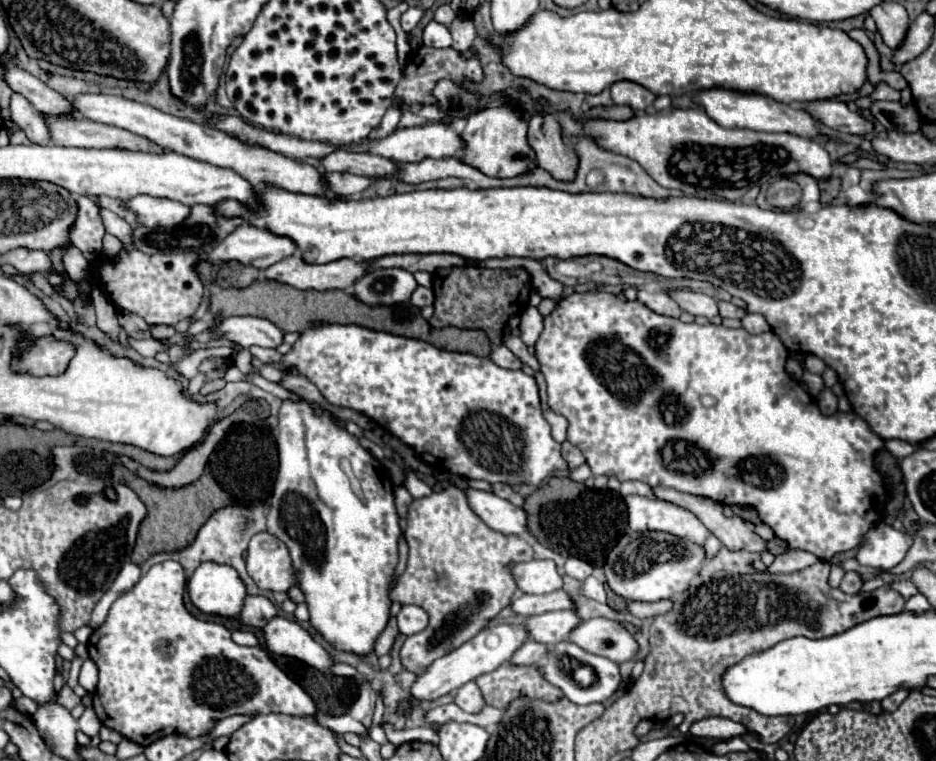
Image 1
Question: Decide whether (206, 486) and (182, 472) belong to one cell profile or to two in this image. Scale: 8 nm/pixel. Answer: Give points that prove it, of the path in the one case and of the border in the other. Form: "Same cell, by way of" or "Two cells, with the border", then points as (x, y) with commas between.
Two cells, with the border (125, 470), (135, 473), (135, 475), (142, 477), (149, 483), (154, 483), (162, 488), (172, 489), (192, 485), (201, 478), (207, 467)

